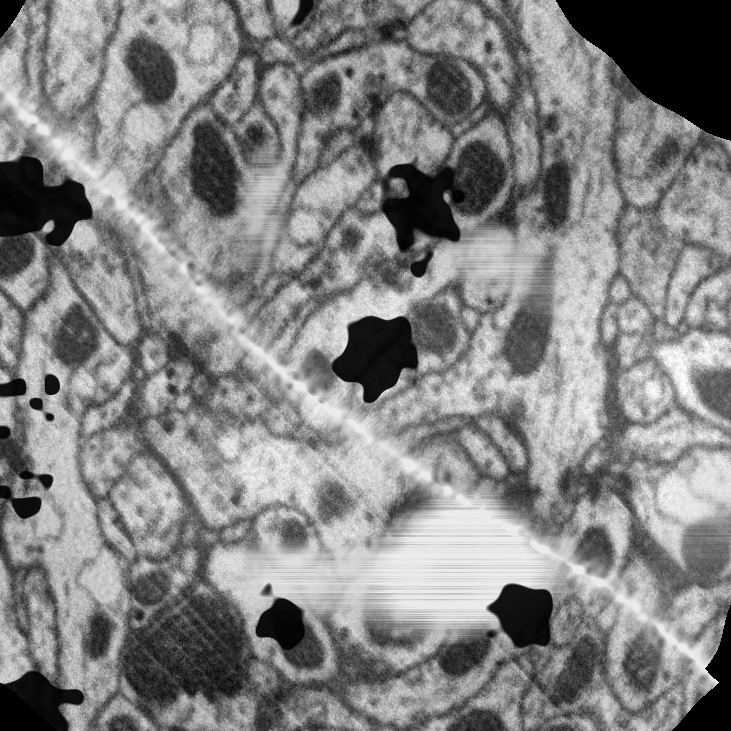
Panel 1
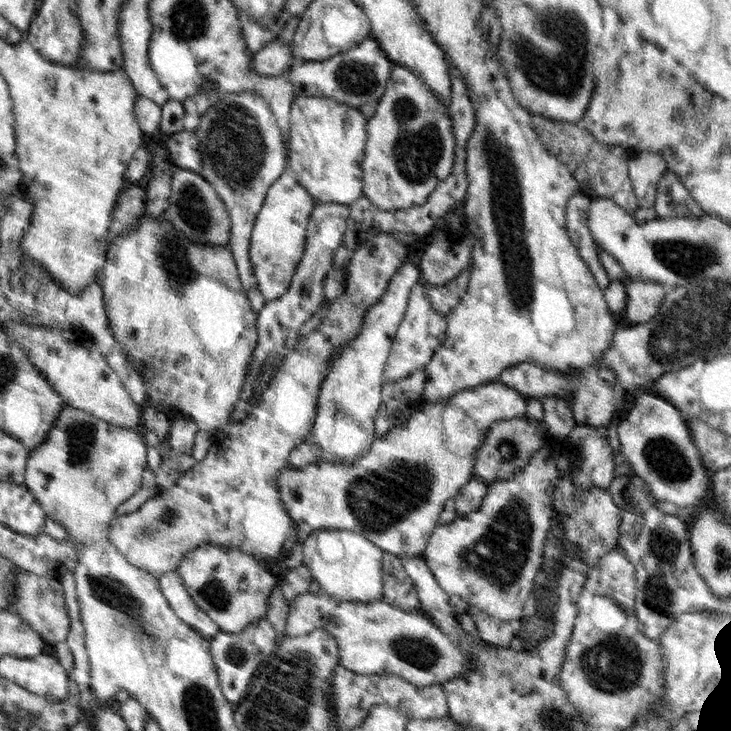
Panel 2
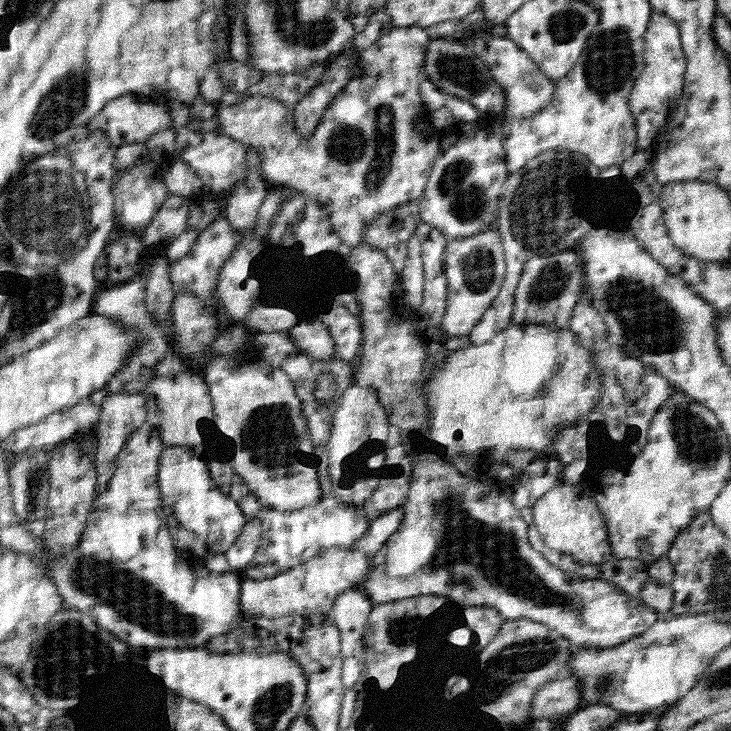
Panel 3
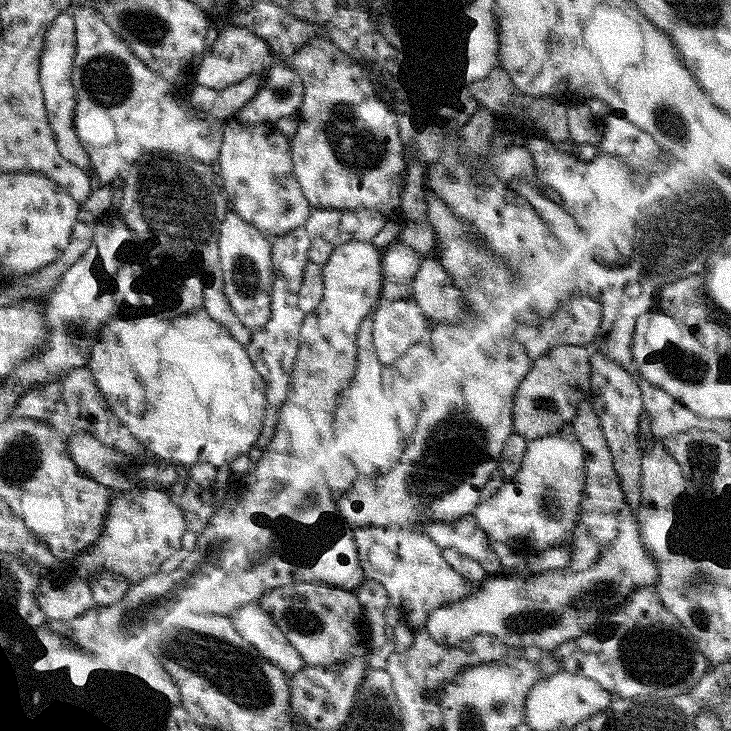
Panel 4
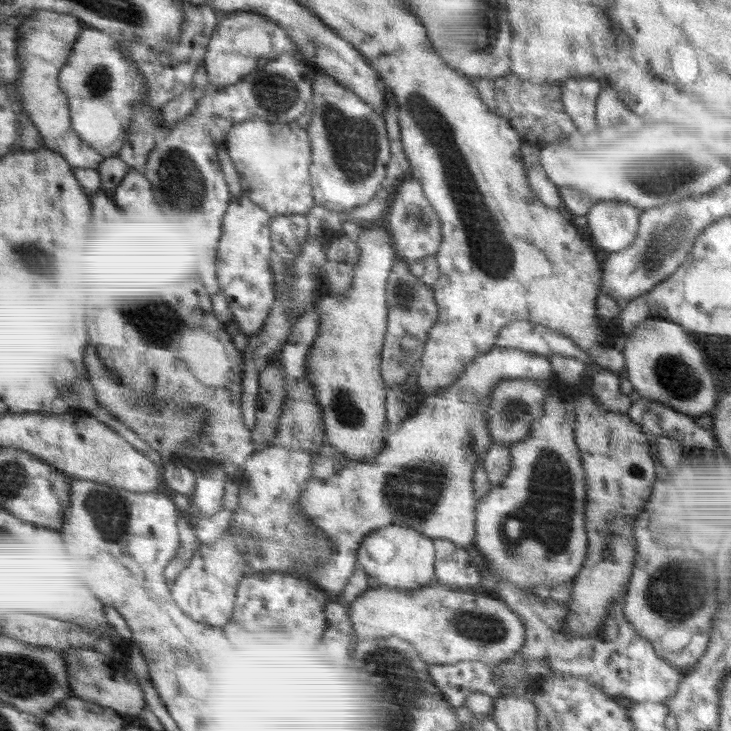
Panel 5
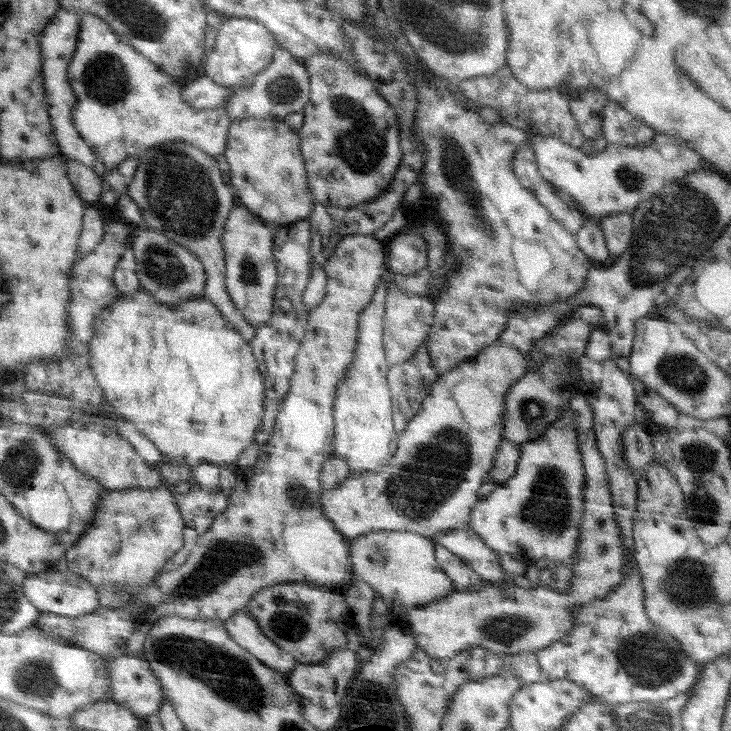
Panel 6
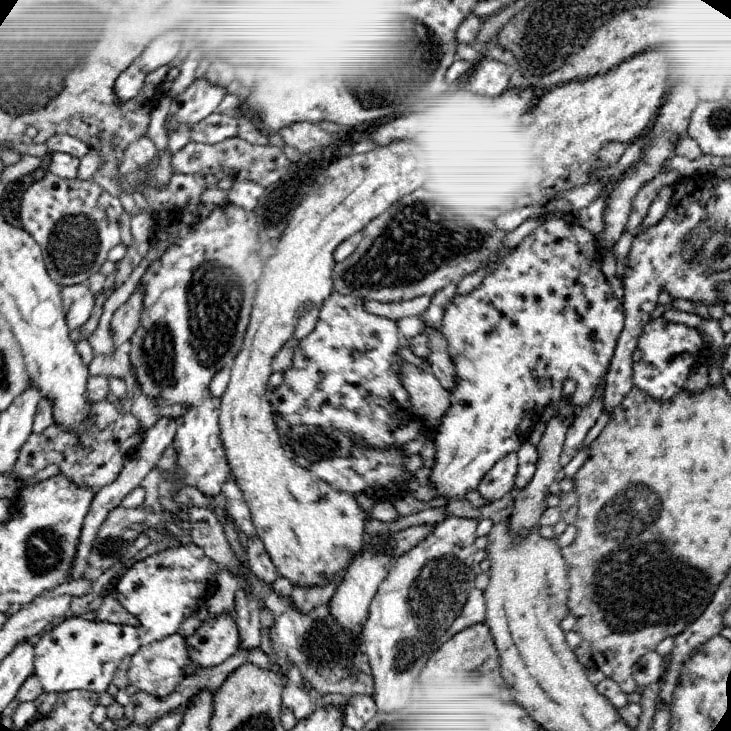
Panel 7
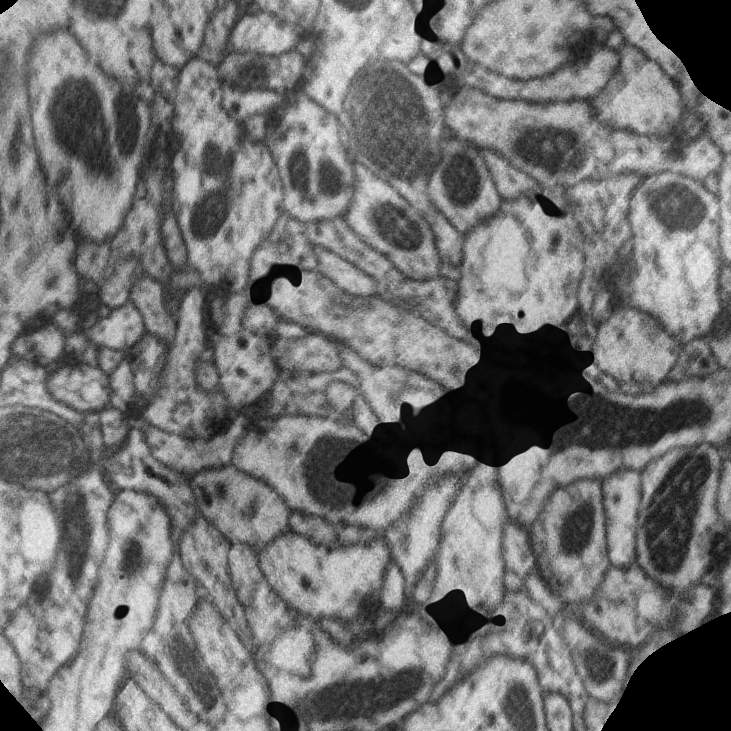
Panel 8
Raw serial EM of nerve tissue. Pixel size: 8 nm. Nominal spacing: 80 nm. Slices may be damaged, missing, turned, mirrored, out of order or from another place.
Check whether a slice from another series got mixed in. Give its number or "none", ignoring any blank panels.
7

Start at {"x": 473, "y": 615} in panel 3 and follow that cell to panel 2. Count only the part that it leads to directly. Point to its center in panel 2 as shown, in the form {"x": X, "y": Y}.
{"x": 175, "y": 594}

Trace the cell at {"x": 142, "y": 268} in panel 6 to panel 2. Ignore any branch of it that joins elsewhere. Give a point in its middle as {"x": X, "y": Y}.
{"x": 195, "y": 208}

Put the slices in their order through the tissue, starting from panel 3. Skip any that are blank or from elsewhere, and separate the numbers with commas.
3, 8, 4, 6, 2, 5, 1

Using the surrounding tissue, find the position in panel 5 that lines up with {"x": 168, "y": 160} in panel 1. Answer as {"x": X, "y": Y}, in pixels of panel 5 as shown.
{"x": 93, "y": 319}

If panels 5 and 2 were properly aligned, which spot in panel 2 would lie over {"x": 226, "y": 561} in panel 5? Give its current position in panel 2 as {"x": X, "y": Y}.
{"x": 178, "y": 516}

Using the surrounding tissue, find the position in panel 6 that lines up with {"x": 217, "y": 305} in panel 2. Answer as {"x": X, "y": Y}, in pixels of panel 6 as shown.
{"x": 206, "y": 347}

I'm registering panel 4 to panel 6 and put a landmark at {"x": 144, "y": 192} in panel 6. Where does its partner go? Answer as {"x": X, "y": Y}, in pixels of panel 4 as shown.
{"x": 139, "y": 196}

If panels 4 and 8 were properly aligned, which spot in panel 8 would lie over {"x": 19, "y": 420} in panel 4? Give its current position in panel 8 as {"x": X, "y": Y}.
{"x": 661, "y": 180}

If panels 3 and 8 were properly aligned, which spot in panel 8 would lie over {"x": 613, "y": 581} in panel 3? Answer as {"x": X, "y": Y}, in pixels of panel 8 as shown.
{"x": 694, "y": 369}

